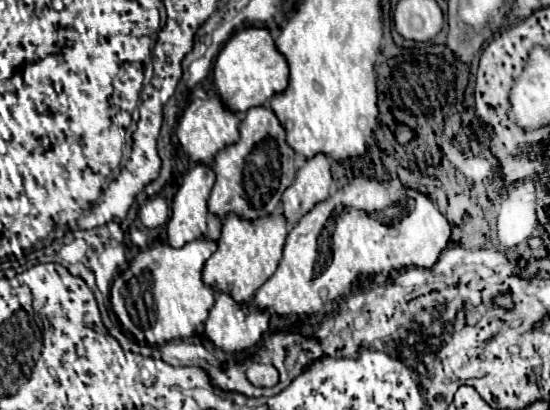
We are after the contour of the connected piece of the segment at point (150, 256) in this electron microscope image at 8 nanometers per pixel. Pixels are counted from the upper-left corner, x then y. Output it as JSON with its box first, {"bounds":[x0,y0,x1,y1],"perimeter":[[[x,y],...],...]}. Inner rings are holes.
{"bounds":[112,236,216,344],"perimeter":[[[206,236],[174,248],[166,242],[152,242],[146,250],[138,252],[130,266],[120,272],[112,284],[112,308],[126,330],[138,340],[148,340],[150,344],[164,344],[174,338],[190,338],[200,334],[208,312],[214,304],[214,288],[206,288],[202,280],[202,268],[206,260],[214,254],[216,242]],[[150,284],[154,310],[150,316]]]}

